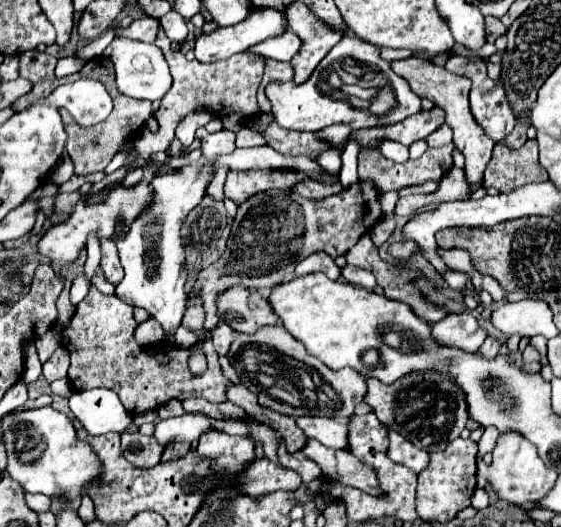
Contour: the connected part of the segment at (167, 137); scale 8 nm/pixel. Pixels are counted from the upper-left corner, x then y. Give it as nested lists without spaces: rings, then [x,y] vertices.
[[[168,52],[164,54],[166,62],[170,66],[174,84],[168,90],[168,94],[162,98],[158,112],[154,114],[158,122],[158,132],[150,132],[148,128],[142,128],[132,142],[132,152],[128,154],[128,160],[124,166],[134,164],[136,160],[150,160],[156,152],[166,152],[174,140],[174,130],[180,124],[180,120],[190,114],[196,108],[210,108],[218,118],[230,116],[230,114],[244,114],[244,116],[256,116],[258,104],[256,104],[256,90],[262,80],[264,72],[264,58],[258,54],[242,52],[228,58],[228,62],[214,62],[214,64],[202,64],[196,60],[186,60],[184,54]]]

